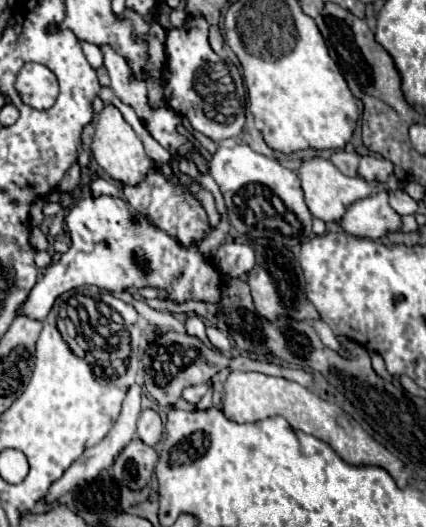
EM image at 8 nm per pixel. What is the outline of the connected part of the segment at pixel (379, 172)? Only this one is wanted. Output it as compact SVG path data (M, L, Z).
M361 155L357 173L365 181L381 181L381 183L385 183L387 177L393 173L393 163L383 159L383 157L377 157L377 155Z

